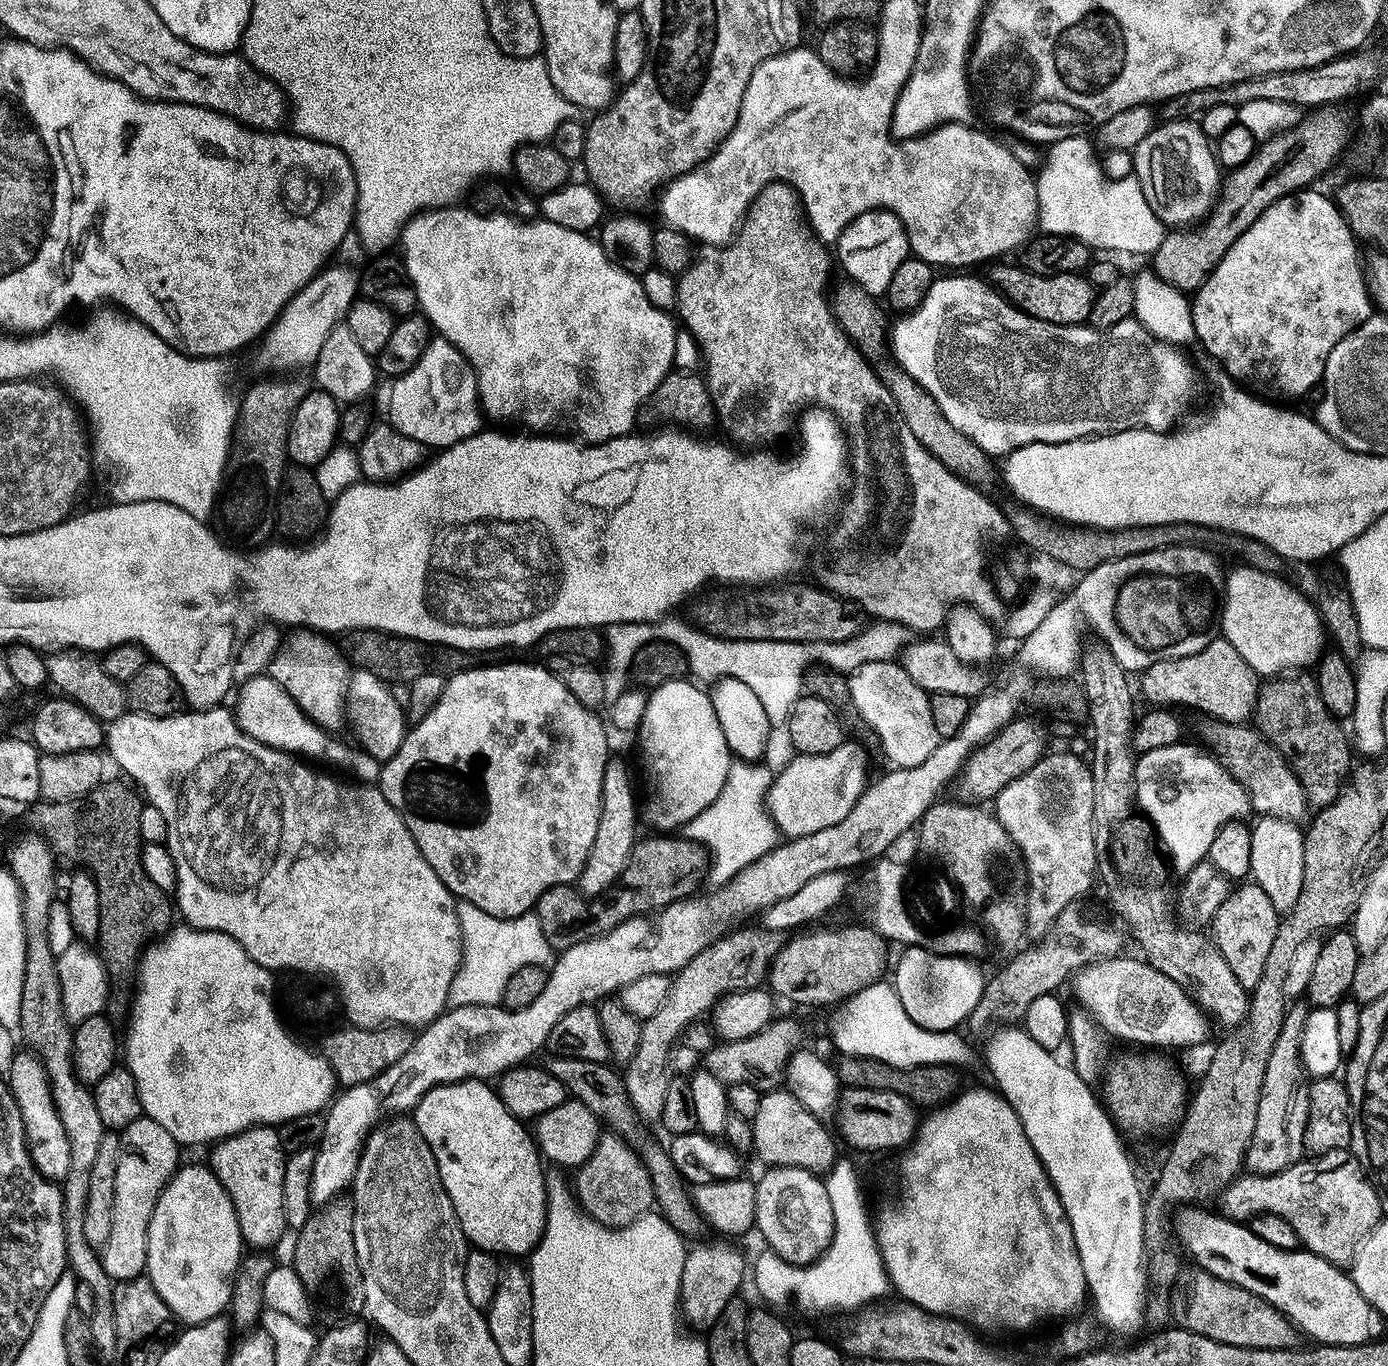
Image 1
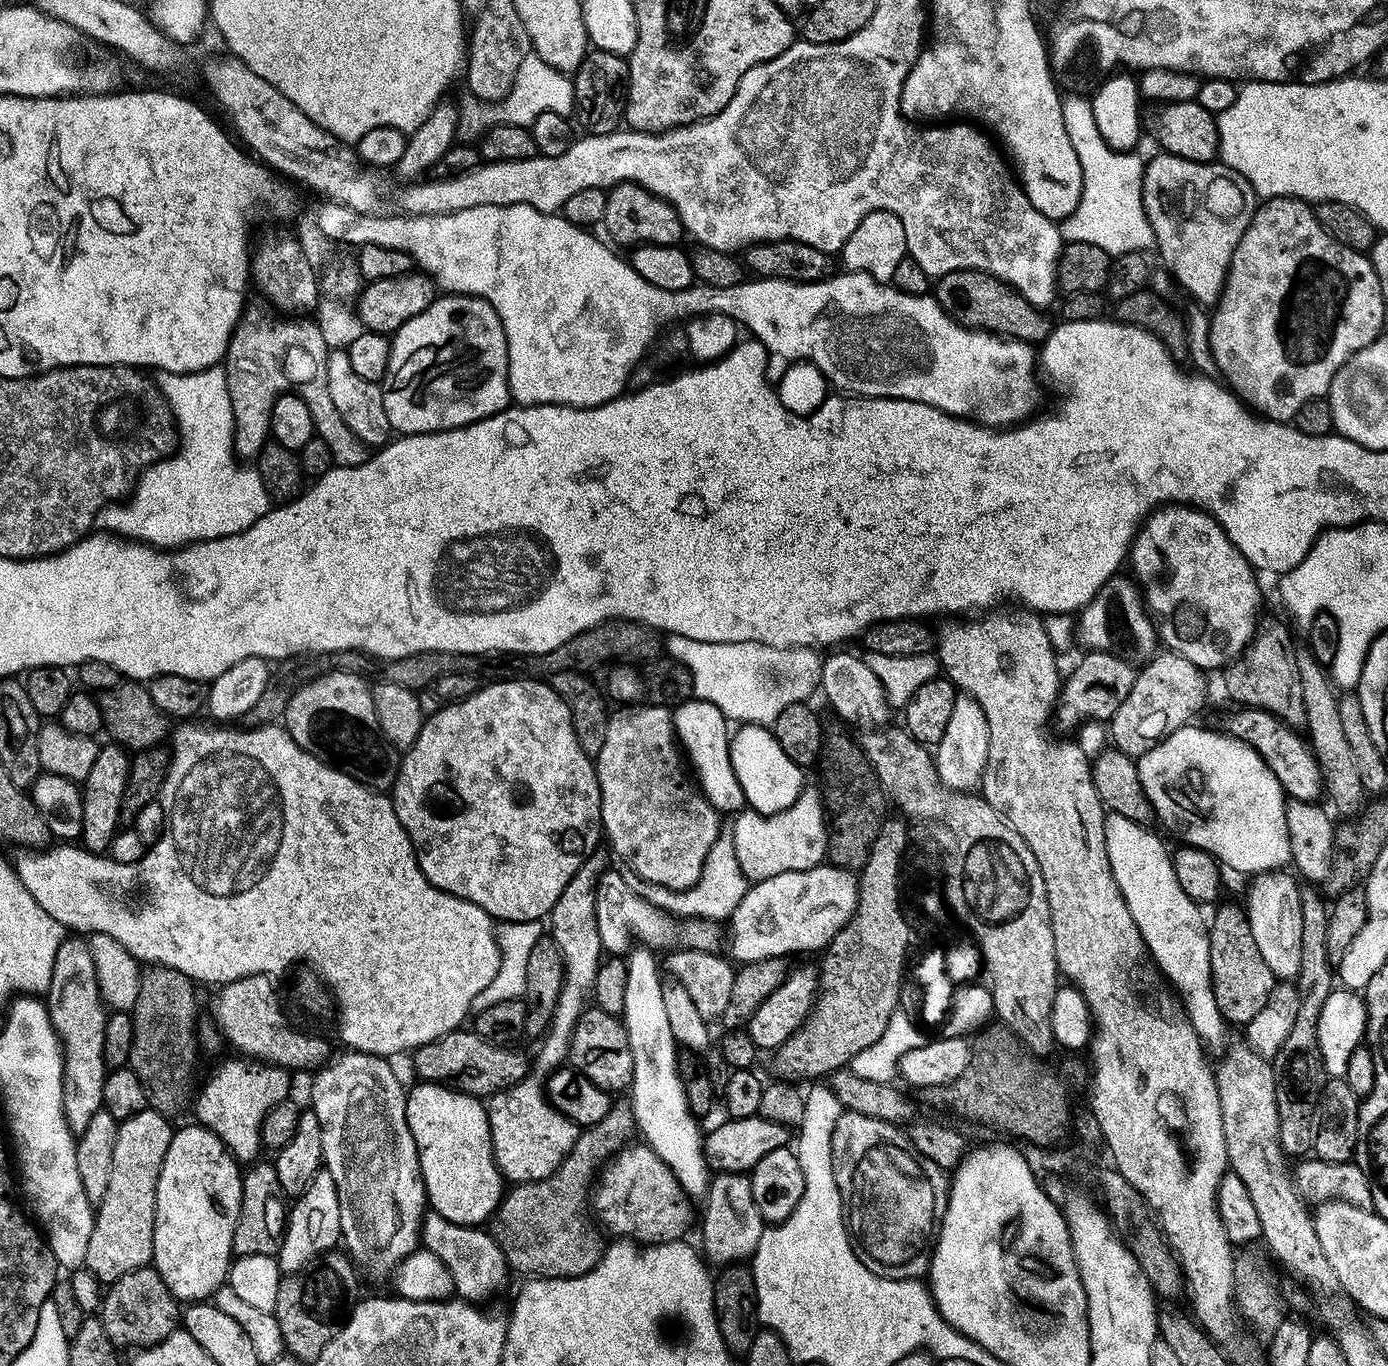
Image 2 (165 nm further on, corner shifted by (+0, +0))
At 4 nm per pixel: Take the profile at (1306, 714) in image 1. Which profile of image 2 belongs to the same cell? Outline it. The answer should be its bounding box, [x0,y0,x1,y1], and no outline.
[1227,624,1305,726]

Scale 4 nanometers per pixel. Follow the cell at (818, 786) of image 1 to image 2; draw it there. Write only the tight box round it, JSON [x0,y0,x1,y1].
[730,791,829,881]

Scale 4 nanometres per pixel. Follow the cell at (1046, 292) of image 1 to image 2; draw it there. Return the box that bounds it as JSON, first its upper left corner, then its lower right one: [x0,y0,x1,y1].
[934,268,1054,346]

